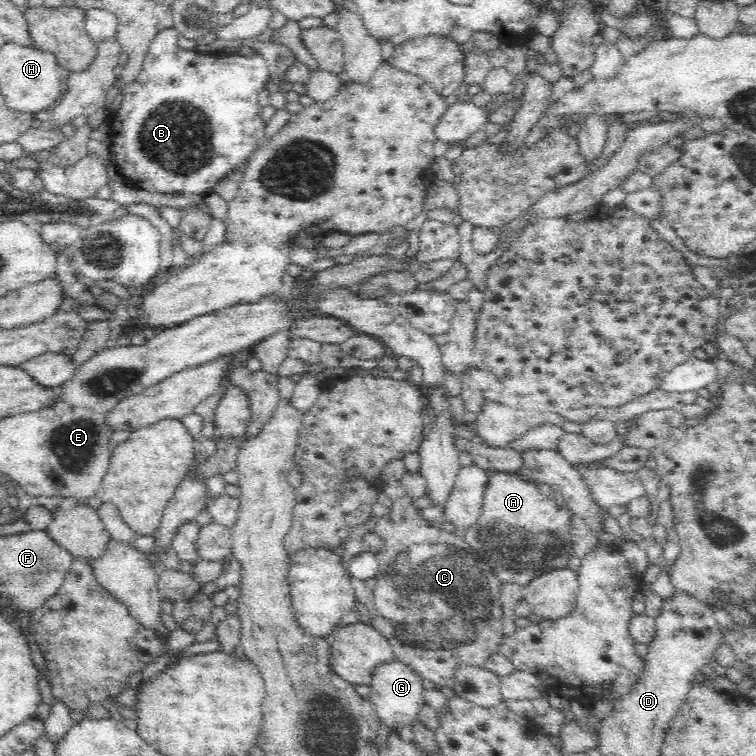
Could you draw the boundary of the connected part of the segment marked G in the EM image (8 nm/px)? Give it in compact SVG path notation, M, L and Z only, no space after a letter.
M393 655L390 660L379 661L374 666L369 684L371 687L369 700L375 704L379 718L392 730L395 729L397 723L412 725L417 720L418 713L426 704L422 680L421 673L417 672L408 661L397 655Z

